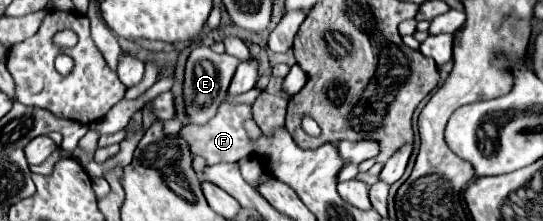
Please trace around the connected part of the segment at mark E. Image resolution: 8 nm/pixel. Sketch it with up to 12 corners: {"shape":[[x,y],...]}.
{"shape":[[196,46],[186,62],[188,124],[206,124],[240,64]]}

